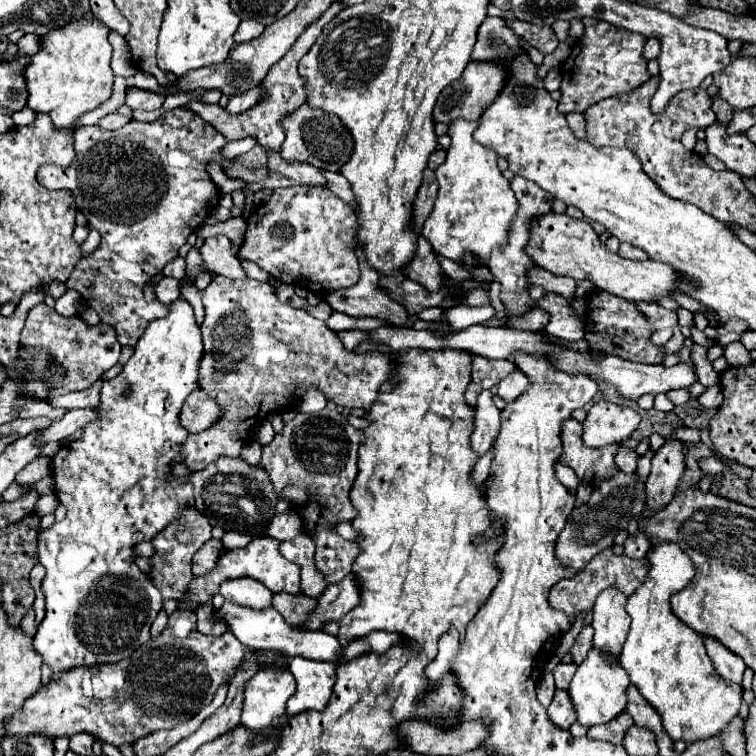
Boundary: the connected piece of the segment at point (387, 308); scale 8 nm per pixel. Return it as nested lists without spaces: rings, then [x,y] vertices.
[[[362,245],[356,249],[360,267],[360,281],[350,289],[340,289],[334,291],[326,297],[322,297],[334,311],[346,313],[350,317],[378,317],[378,319],[388,319],[394,325],[404,325],[408,319],[406,309],[394,301],[388,301],[386,293],[378,289],[378,271],[372,269],[366,262],[366,255],[362,251]]]

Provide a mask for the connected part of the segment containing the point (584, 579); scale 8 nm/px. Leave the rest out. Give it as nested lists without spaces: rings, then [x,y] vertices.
[[[604,549],[602,553],[598,553],[588,565],[586,569],[578,571],[576,577],[572,579],[562,579],[558,581],[552,589],[550,589],[550,607],[564,611],[572,617],[576,617],[578,613],[588,613],[598,597],[600,591],[604,591],[606,587],[618,587],[624,595],[632,595],[638,585],[646,579],[648,573],[648,561],[646,559],[630,559],[626,555],[614,555],[612,549]]]

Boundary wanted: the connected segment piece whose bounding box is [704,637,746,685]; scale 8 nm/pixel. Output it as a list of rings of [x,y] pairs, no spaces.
[[[704,637],[704,645],[706,645],[706,651],[708,651],[708,657],[712,659],[716,673],[720,677],[724,677],[726,681],[740,685],[744,669],[746,669],[744,661],[736,653],[730,653],[730,649],[726,649],[722,643],[718,643],[710,637]]]

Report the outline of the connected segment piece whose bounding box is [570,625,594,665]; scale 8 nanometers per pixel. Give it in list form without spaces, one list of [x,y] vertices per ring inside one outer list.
[[[584,625],[582,631],[580,631],[580,635],[576,637],[572,649],[570,649],[570,653],[572,653],[576,665],[578,665],[580,661],[584,661],[586,655],[588,655],[588,651],[592,649],[592,637],[594,637],[594,629],[592,629],[592,625]]]

